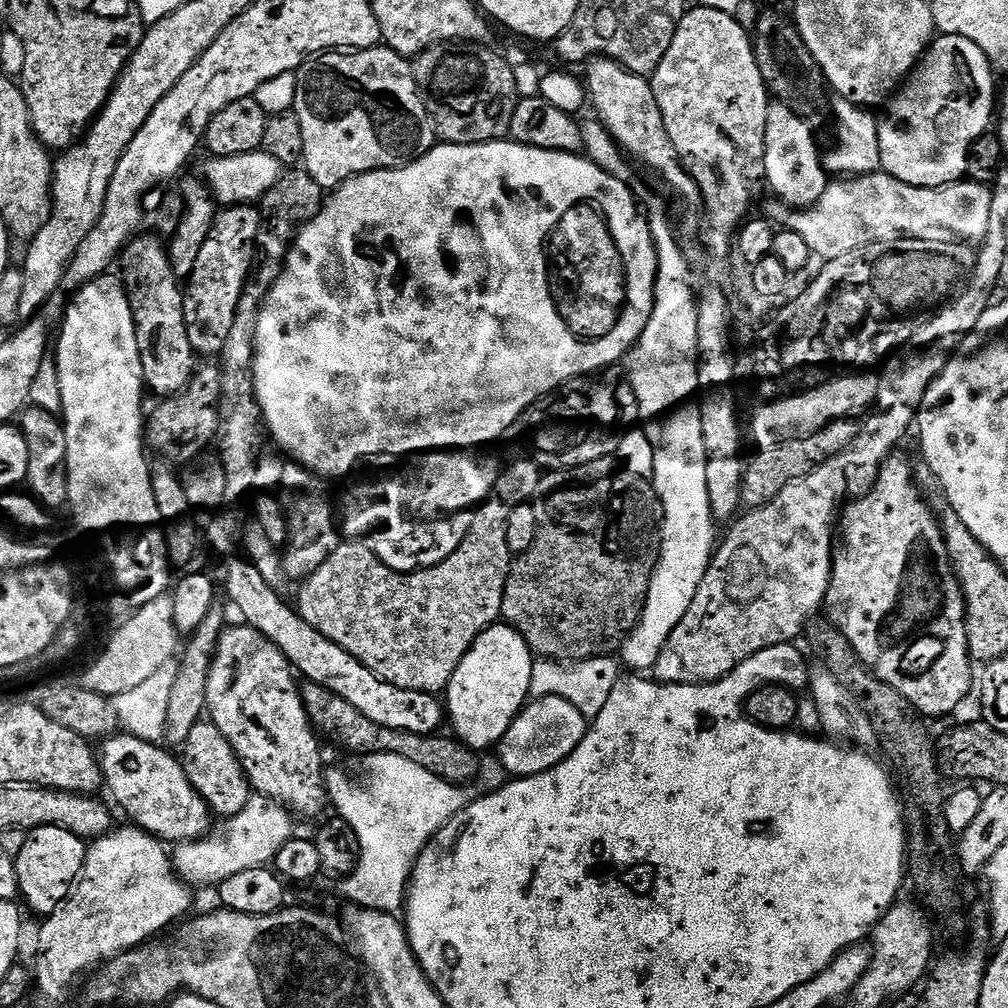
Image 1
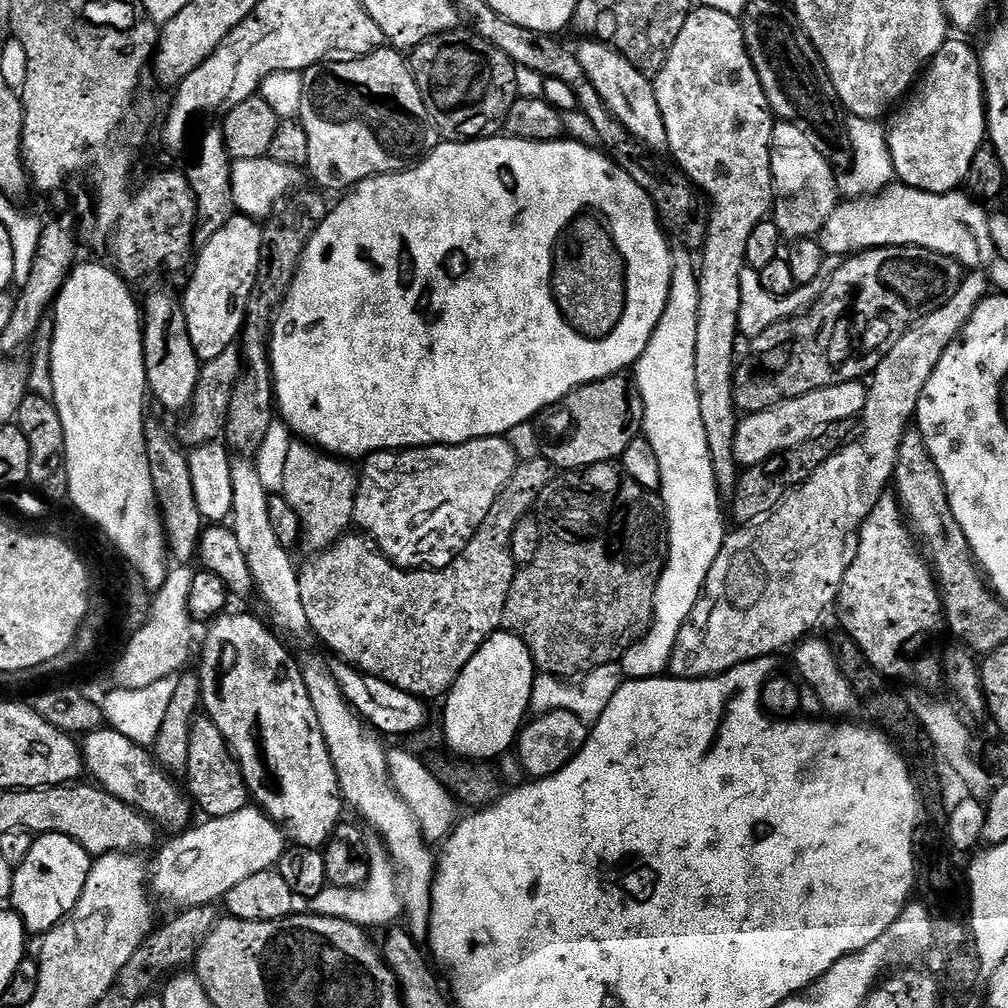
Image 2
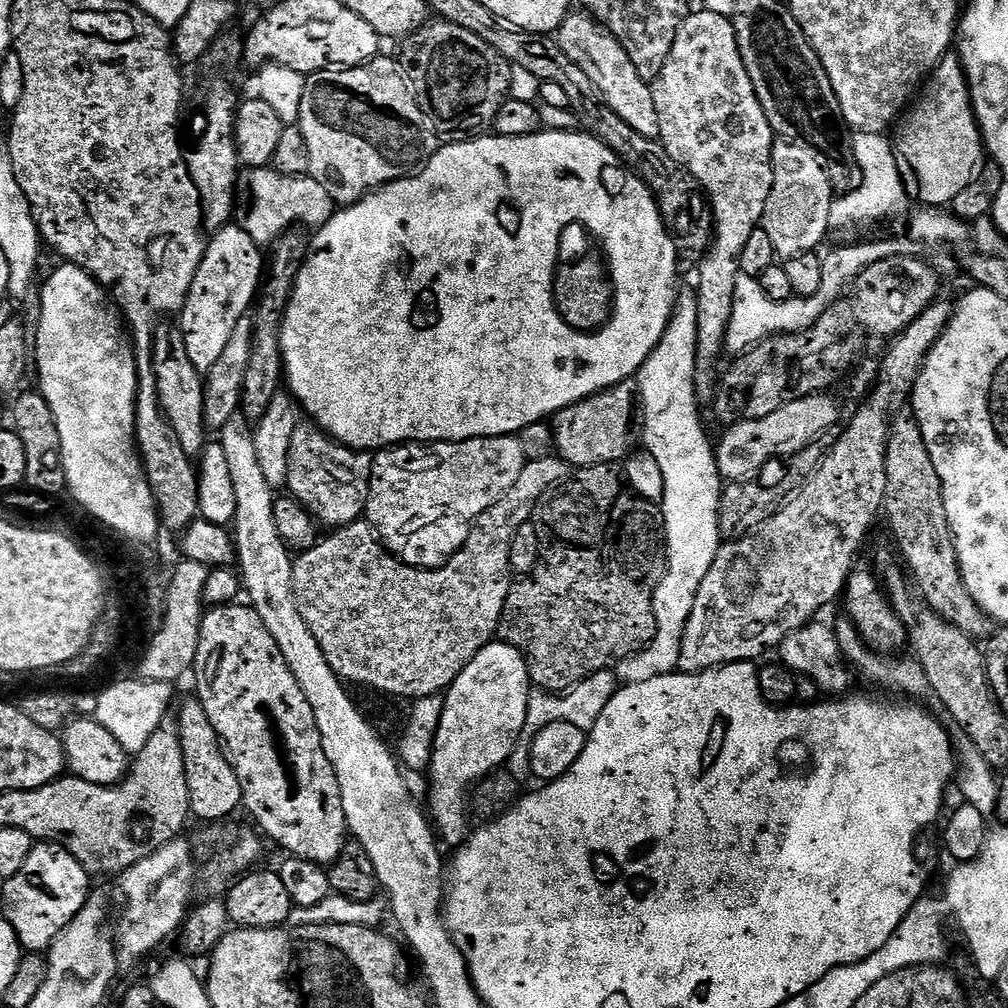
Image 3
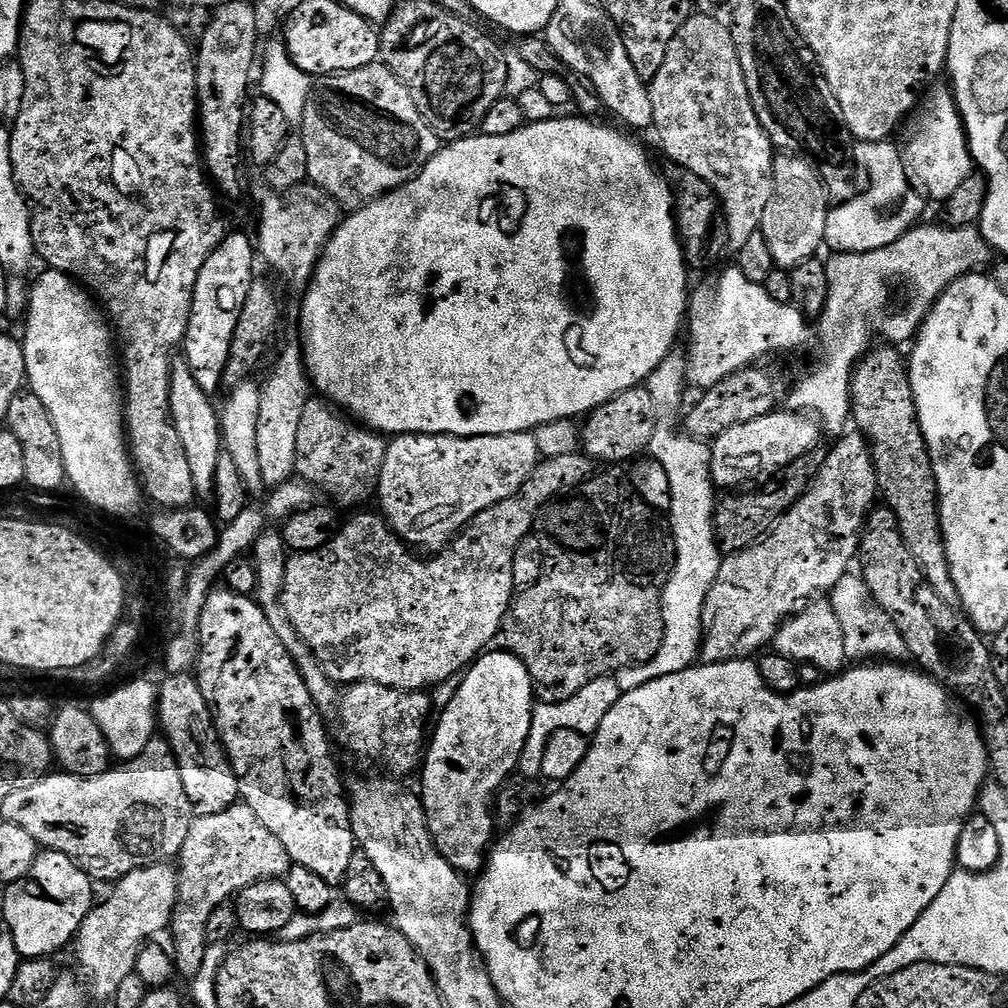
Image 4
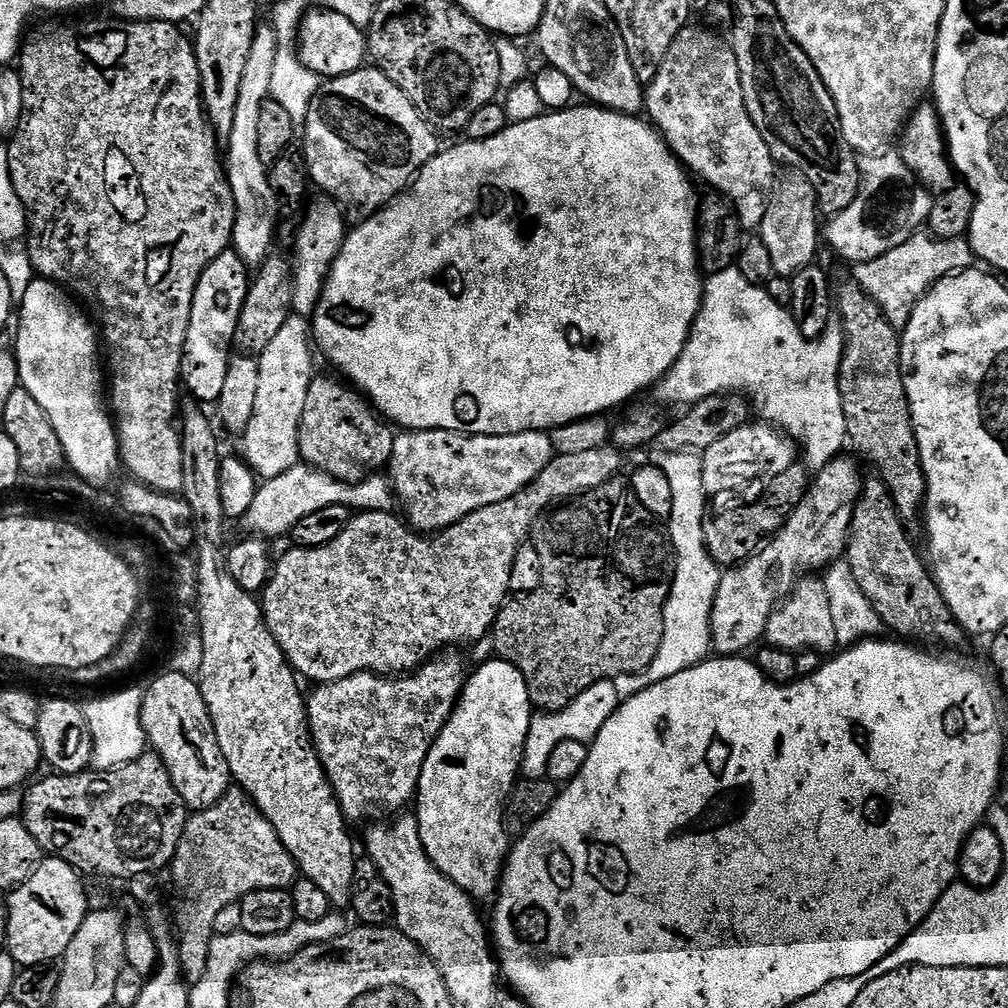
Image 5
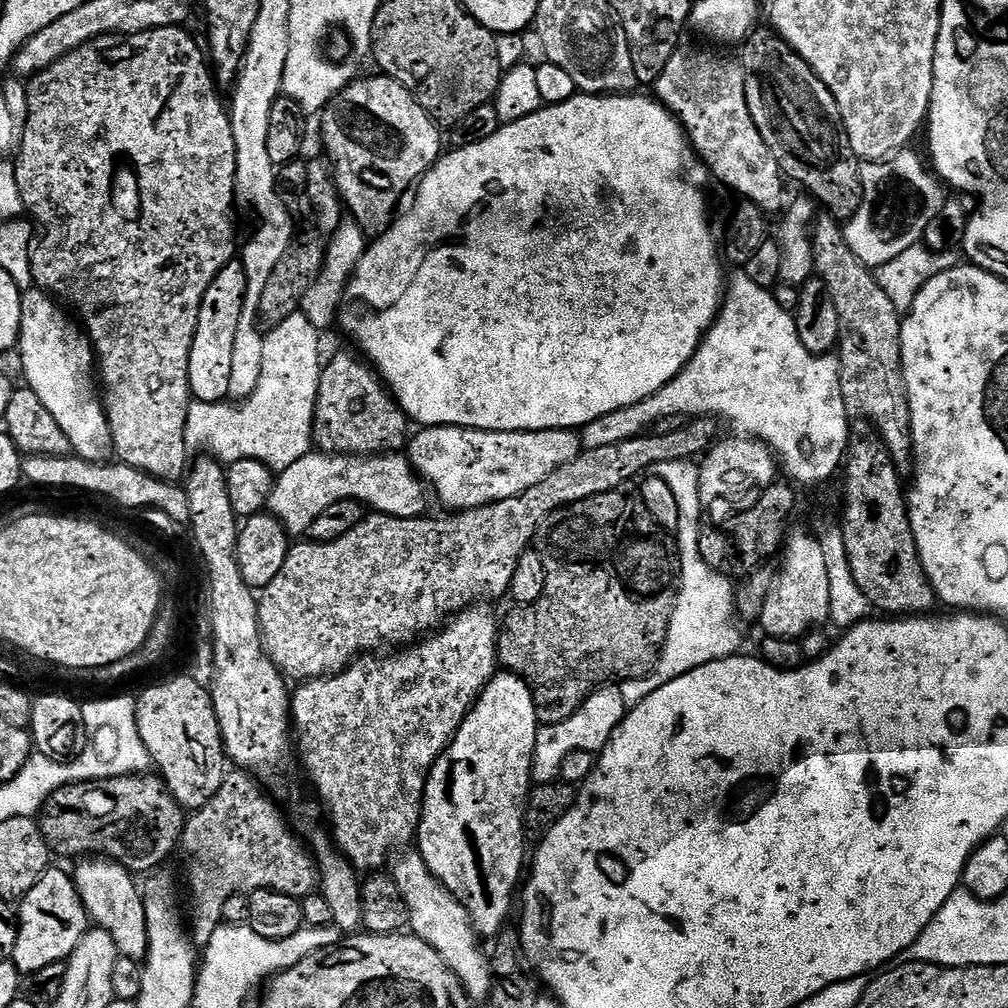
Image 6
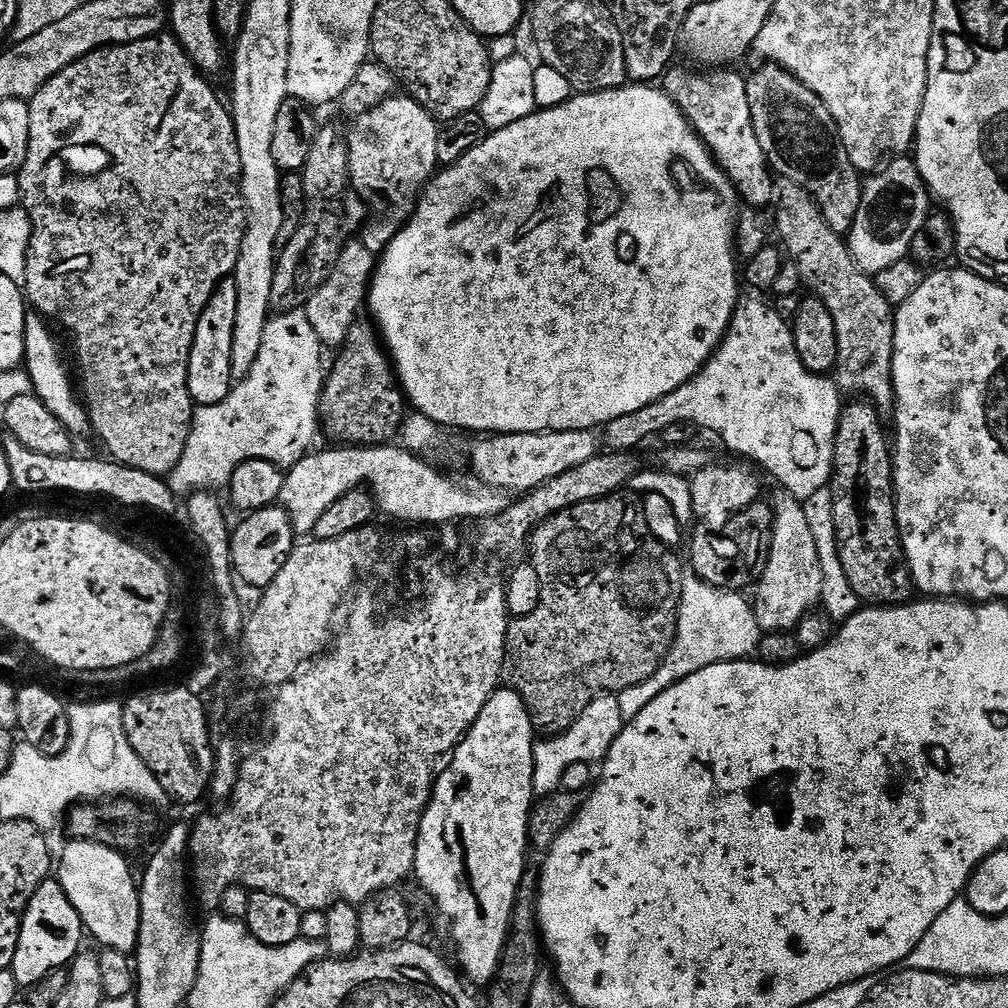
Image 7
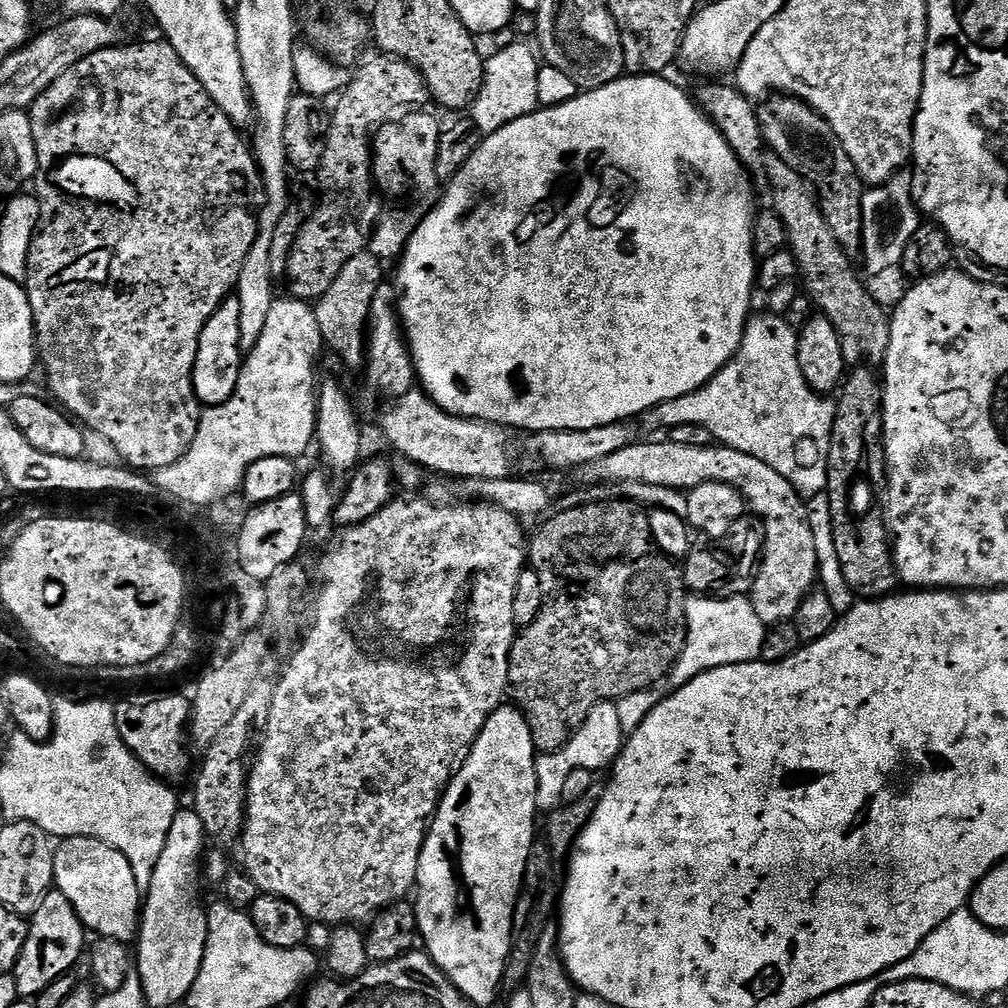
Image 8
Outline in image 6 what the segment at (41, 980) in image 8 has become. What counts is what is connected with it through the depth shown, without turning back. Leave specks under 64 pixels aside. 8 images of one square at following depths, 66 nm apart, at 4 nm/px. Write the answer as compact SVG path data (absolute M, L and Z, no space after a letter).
M56 866L49 867L42 878L34 882L34 890L19 901L16 945L11 963L22 974L31 974L51 964L67 961L89 928L90 917L80 900L75 879Z

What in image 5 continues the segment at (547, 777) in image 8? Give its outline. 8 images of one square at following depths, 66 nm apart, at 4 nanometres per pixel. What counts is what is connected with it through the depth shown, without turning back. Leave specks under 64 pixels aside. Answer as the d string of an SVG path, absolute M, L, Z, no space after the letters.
M603 680L594 686L590 686L570 706L566 706L561 712L546 712L533 715L532 725L528 731L528 744L524 748L522 772L527 779L543 780L548 775L548 763L550 756L562 742L582 742L588 744L595 740L602 726L620 707L622 701L615 683L611 680Z

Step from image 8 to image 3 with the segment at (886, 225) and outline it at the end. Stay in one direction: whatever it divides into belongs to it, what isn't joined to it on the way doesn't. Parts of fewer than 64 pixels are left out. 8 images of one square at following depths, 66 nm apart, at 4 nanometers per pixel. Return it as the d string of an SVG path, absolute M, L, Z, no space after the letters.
M853 131L852 145L854 158L858 158L858 166L862 170L862 186L858 186L858 190L853 192L845 192L834 200L829 222L835 231L848 230L855 224L868 224L871 220L884 220L887 216L902 211L908 204L909 189L904 175L900 173L893 141L883 132Z

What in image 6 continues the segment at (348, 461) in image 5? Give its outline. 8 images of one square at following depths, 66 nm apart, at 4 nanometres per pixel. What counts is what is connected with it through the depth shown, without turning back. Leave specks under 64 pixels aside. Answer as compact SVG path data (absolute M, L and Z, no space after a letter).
M353 352L338 353L320 369L316 413L312 423L315 447L334 456L399 453L410 439L408 415L400 409L400 404L392 397L379 375Z

